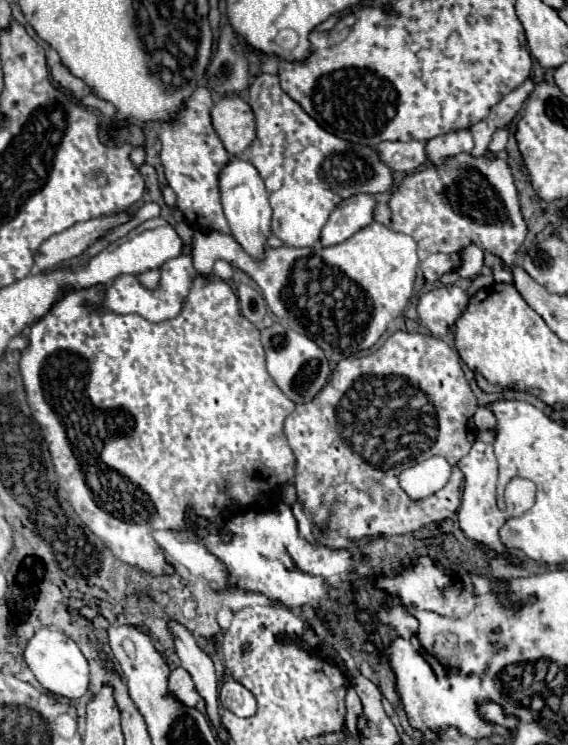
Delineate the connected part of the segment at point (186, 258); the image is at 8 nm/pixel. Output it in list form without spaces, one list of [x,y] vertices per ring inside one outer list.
[[[178,223],[175,229],[184,241],[184,248],[182,255],[178,256],[178,259],[170,259],[162,265],[160,269],[160,285],[158,289],[146,289],[138,277],[134,275],[120,275],[118,279],[114,279],[114,283],[110,287],[106,287],[104,291],[104,299],[102,299],[102,309],[108,309],[112,313],[118,313],[118,315],[126,315],[126,313],[136,313],[152,323],[160,323],[160,321],[168,321],[168,319],[174,319],[180,315],[182,307],[184,307],[184,301],[188,297],[188,291],[192,287],[192,279],[198,277],[198,271],[194,269],[192,265],[191,256],[191,241],[194,235],[194,230],[190,229],[187,223]]]

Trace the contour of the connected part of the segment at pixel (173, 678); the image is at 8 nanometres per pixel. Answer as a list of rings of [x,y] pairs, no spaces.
[[[178,667],[170,673],[168,679],[168,693],[182,705],[186,707],[196,707],[198,705],[198,691],[194,691],[194,681],[190,675],[186,675],[186,669]]]

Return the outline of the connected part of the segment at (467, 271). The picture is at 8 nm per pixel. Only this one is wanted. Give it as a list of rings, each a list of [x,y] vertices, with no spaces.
[[[468,245],[462,251],[462,277],[474,279],[484,265],[484,251],[478,245]]]

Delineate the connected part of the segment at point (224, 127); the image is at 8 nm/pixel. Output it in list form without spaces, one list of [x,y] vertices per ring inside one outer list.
[[[238,95],[224,97],[212,107],[212,125],[232,155],[242,155],[256,137],[254,113]]]

